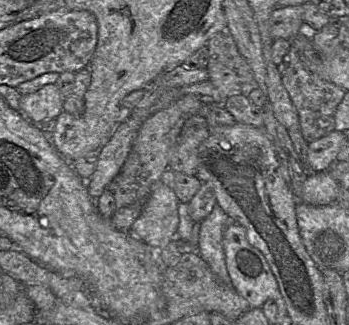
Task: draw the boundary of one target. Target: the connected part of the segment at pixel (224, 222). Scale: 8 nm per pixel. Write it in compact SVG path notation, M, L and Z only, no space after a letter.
M216 205L213 211L199 224L198 253L208 263L216 277L230 286L223 250L223 233L233 220Z

